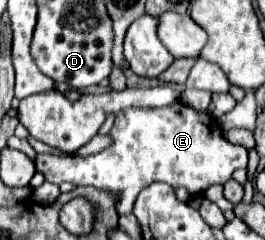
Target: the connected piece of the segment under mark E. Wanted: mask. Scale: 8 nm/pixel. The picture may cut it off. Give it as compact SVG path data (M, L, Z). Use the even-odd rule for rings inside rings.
M182 102L152 110L124 110L116 116L116 124L108 136L112 138L112 144L86 158L38 154L36 170L40 170L52 184L70 182L74 186L120 192L118 212L132 214L138 194L148 184L164 182L172 188L186 188L190 194L202 194L214 184L226 184L234 170L248 166L248 150L230 144L212 114L196 112Z

